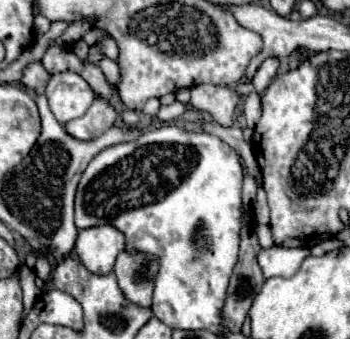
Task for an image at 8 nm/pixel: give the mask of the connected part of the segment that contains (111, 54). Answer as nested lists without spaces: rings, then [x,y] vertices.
[[[107,38],[107,40],[99,42],[97,46],[103,48],[103,54],[105,54],[107,58],[111,58],[111,60],[117,60],[117,58],[119,58],[119,48],[117,48],[117,44],[115,44],[113,38]]]

